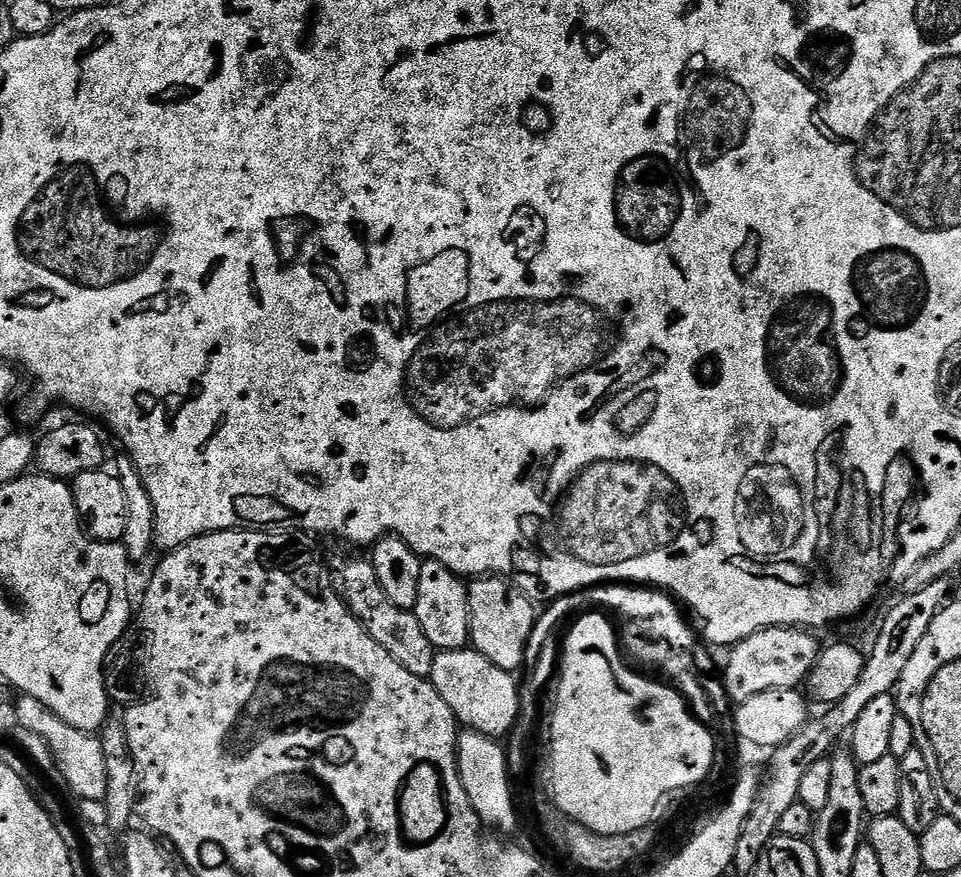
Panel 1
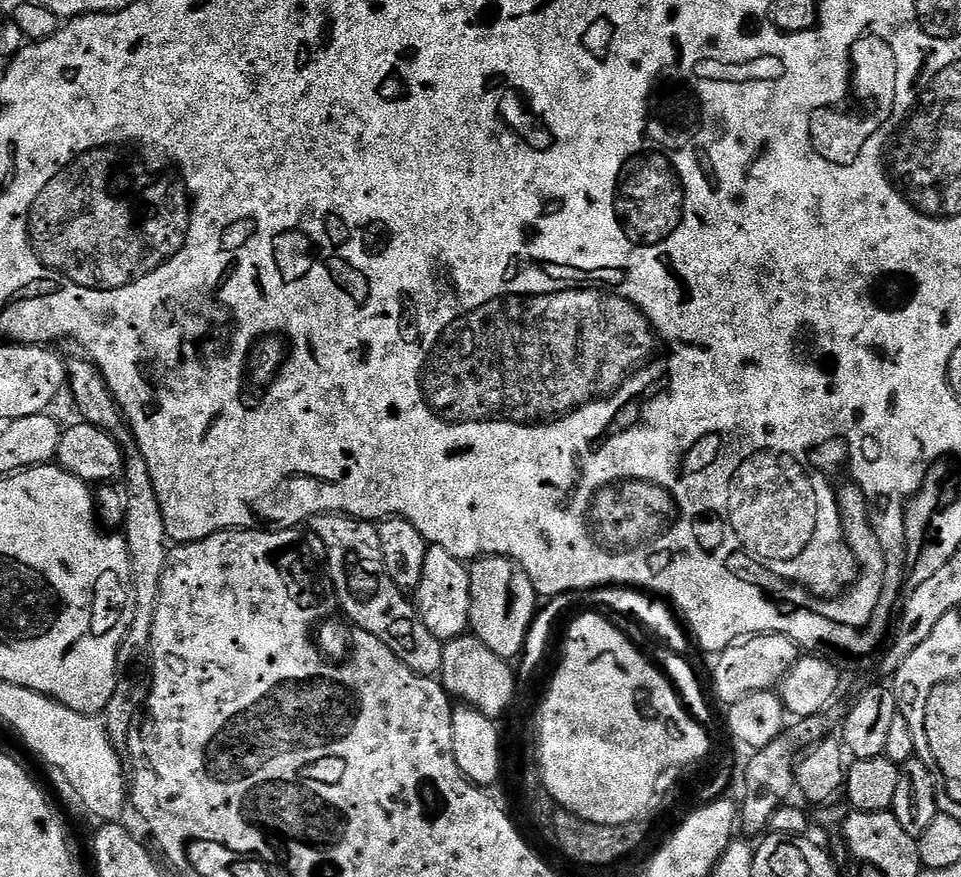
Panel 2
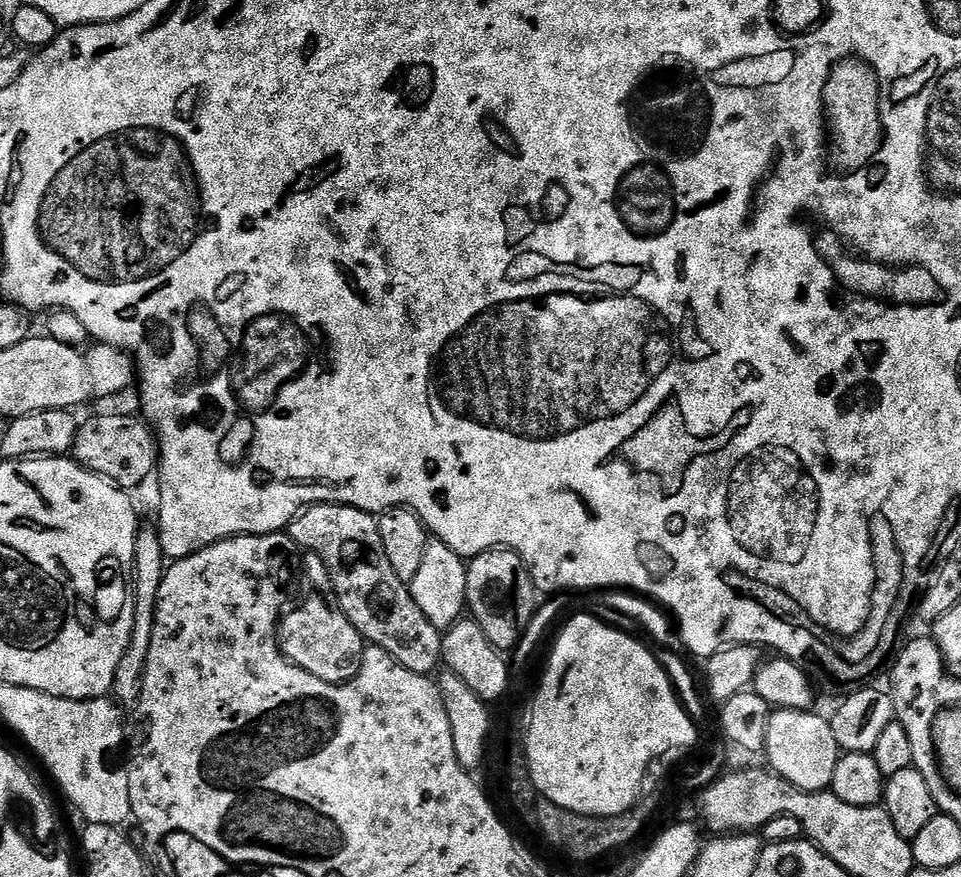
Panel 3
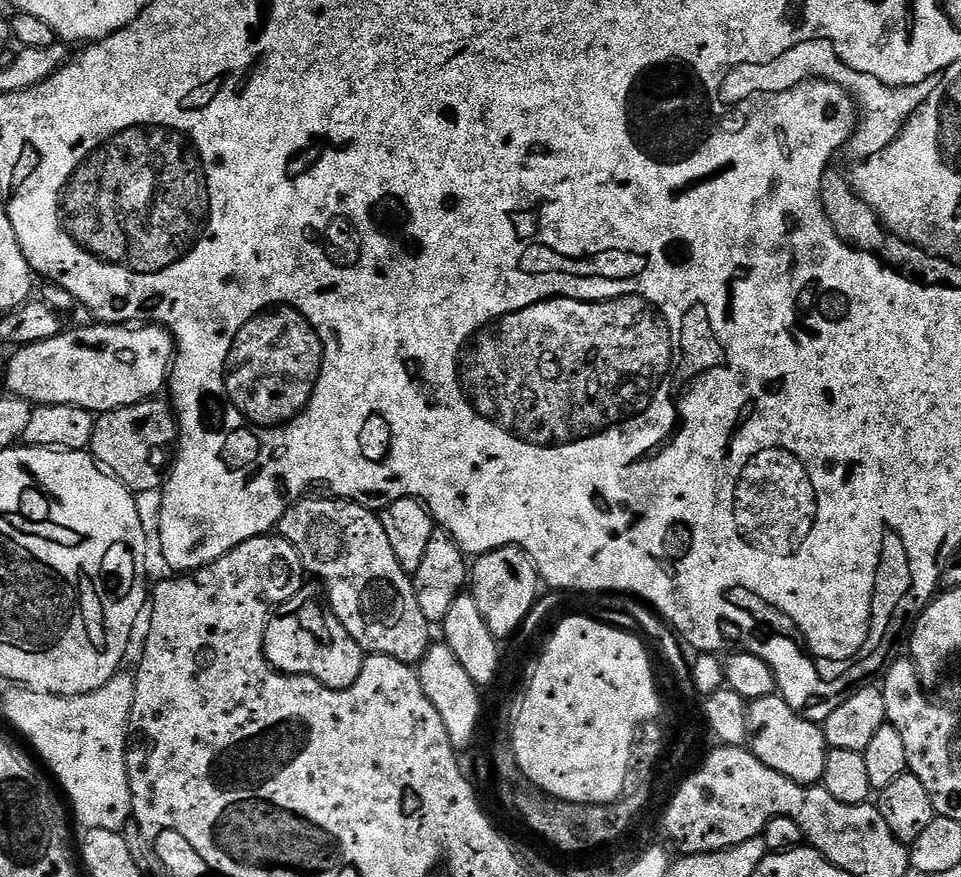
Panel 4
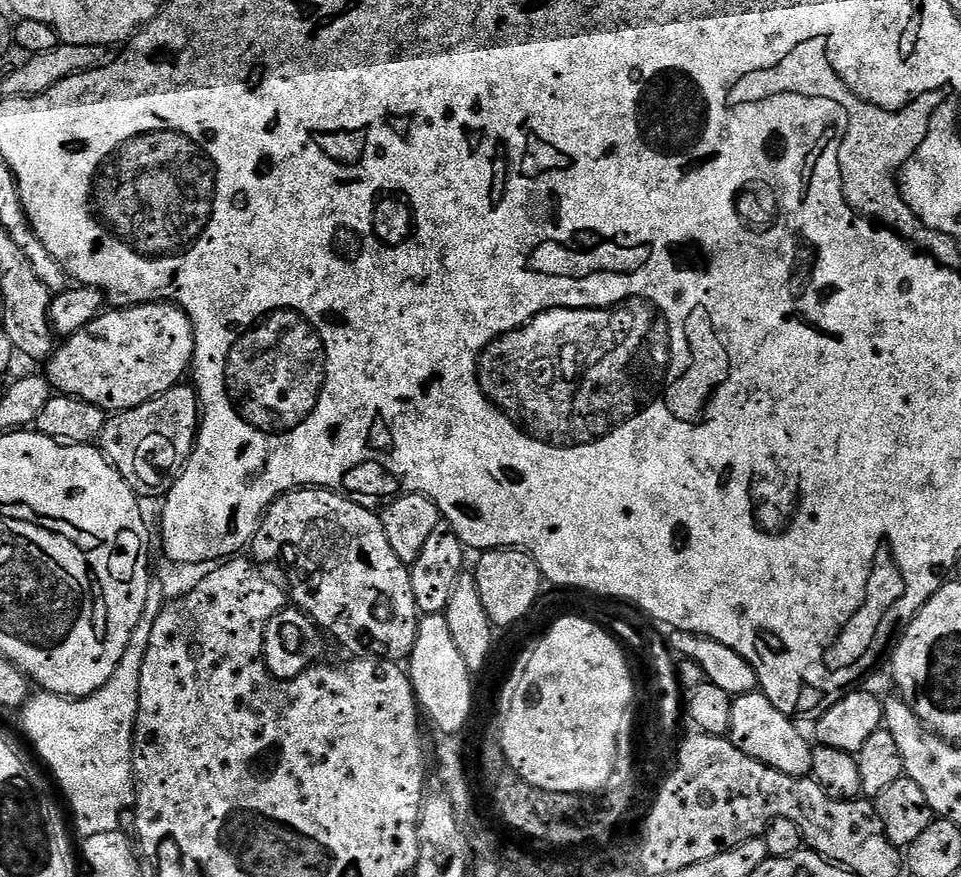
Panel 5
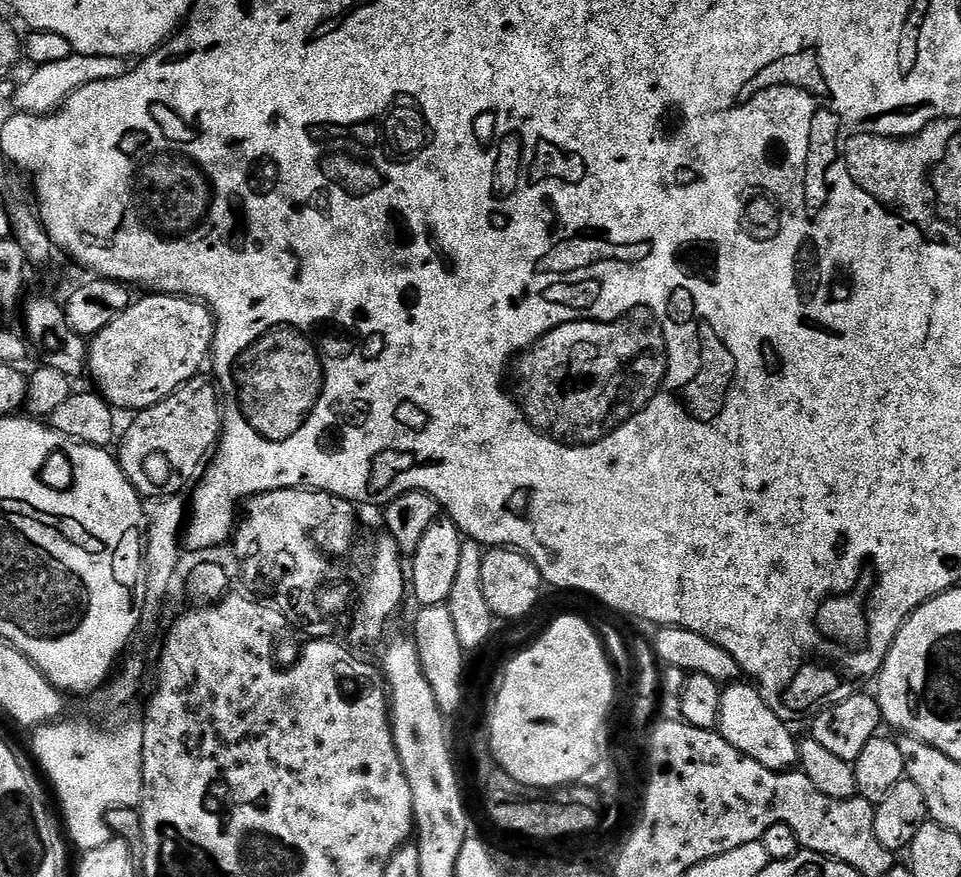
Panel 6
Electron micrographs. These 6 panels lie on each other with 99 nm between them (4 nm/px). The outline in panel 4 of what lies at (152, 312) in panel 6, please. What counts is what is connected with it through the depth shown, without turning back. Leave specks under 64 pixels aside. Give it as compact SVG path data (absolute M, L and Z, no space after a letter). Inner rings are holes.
M92 322L89 328L80 328L76 332L76 336L68 330L61 331L59 336L50 338L46 342L38 342L37 344L25 344L17 347L16 352L12 356L12 361L8 364L8 389L11 395L28 401L33 406L41 404L65 404L66 406L74 406L81 408L93 414L103 414L113 412L119 408L129 408L135 404L141 404L143 400L151 400L159 397L165 391L169 375L172 370L172 361L176 359L176 341L172 339L172 333L166 328L159 326L121 326L118 324L102 324Z

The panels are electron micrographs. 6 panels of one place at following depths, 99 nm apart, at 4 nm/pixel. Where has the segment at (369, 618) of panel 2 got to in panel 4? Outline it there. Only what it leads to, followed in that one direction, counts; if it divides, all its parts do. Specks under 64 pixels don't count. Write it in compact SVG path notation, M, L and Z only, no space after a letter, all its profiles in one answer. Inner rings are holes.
M316 498L302 499L286 510L278 525L279 539L288 540L294 545L299 563L304 563L305 570L317 576L315 579L326 589L326 600L332 613L341 620L354 642L365 653L398 658L398 662L403 664L419 665L433 643L433 629L426 614L422 614L418 607L412 576L402 570L402 566L398 566L398 558L394 558L394 549L386 538L386 530L382 530L379 515L371 507L350 500L312 499Z

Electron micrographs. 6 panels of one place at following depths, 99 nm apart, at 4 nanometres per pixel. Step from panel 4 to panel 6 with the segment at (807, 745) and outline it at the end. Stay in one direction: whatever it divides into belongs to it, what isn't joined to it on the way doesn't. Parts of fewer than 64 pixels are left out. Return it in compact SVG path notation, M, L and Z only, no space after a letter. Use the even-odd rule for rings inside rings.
M733 682L720 693L720 736L734 750L754 758L763 768L775 772L787 772L797 767L800 758L798 736L791 732L789 725L760 697L760 689L748 682Z

